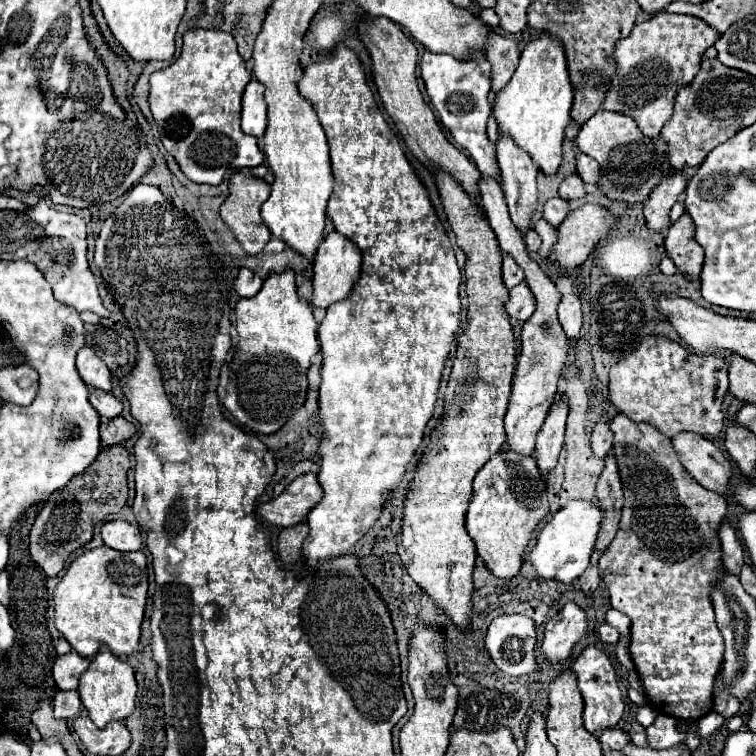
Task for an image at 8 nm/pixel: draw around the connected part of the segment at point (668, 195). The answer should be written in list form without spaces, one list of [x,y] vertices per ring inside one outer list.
[[[673,170],[669,176],[663,178],[661,184],[655,186],[655,190],[651,190],[649,200],[643,206],[643,214],[651,230],[663,230],[669,226],[669,210],[679,200],[685,186],[687,186],[685,172]]]

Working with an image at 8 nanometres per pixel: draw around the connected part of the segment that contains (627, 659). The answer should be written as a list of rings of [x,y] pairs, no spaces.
[[[623,638],[623,640],[617,644],[617,658],[619,658],[619,662],[621,662],[627,670],[633,670],[635,666],[633,666],[633,660],[631,660],[631,656],[629,656],[627,646],[629,646],[629,638]]]

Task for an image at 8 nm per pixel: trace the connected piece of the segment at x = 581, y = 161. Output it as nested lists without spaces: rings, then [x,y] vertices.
[[[579,152],[577,154],[577,174],[583,178],[585,184],[597,184],[601,170],[599,170],[599,164],[595,160],[591,160],[589,156],[583,156]]]

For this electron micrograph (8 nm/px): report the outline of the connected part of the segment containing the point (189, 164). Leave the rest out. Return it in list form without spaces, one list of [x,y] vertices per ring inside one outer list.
[[[221,30],[185,32],[181,56],[169,68],[151,74],[149,106],[161,142],[189,180],[217,186],[225,174],[263,164],[257,138],[241,130],[241,94],[249,80],[233,36]]]

